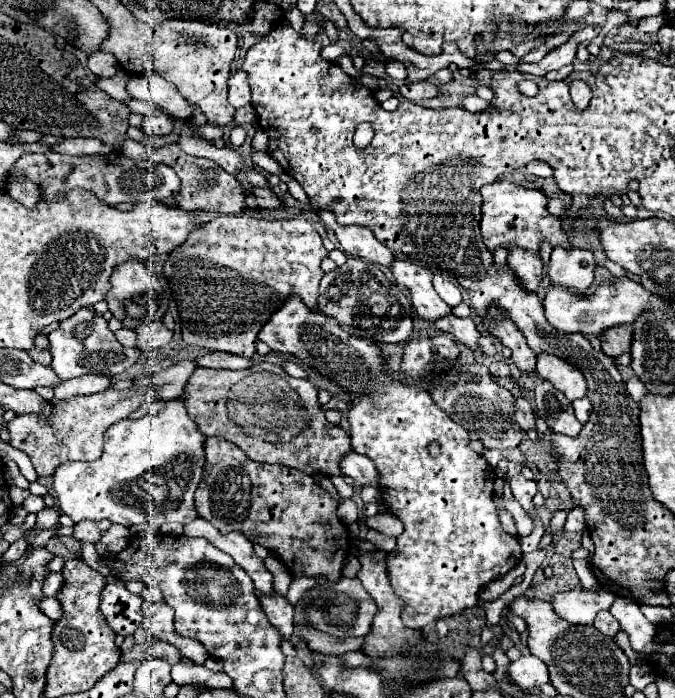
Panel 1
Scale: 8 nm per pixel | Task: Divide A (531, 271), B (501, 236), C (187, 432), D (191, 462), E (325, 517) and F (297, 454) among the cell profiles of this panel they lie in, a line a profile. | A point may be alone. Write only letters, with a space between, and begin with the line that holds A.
A
B
C D
E
F

